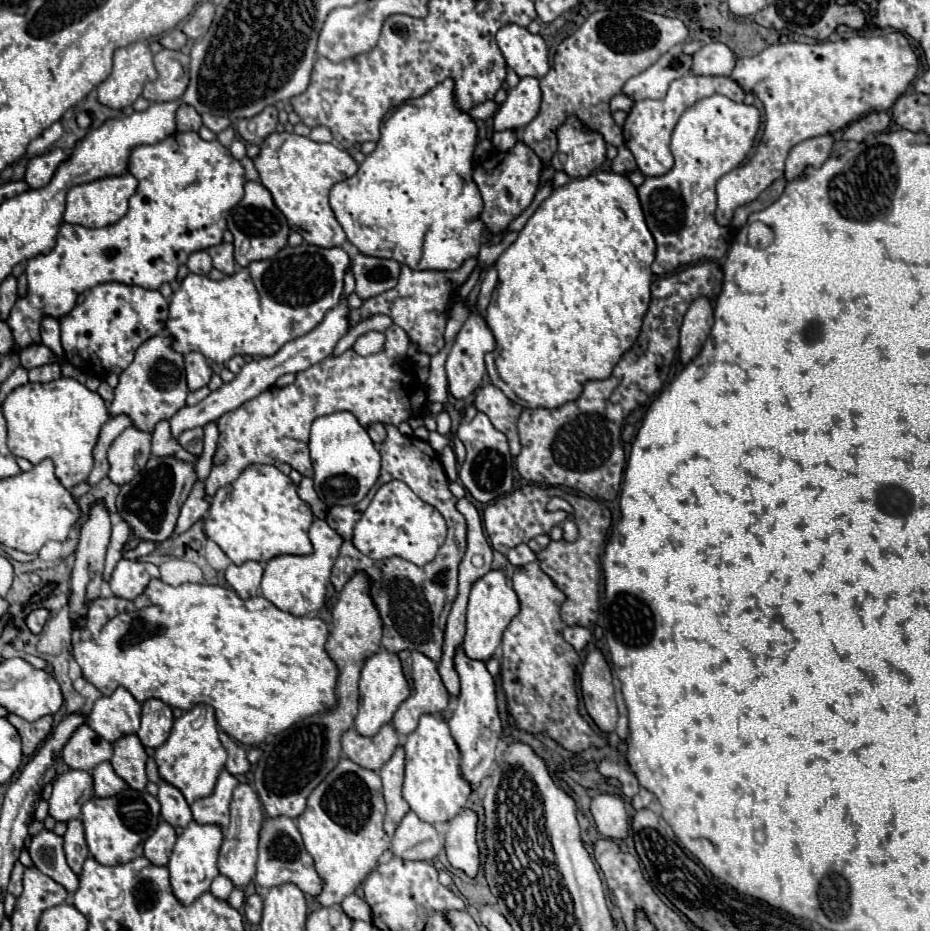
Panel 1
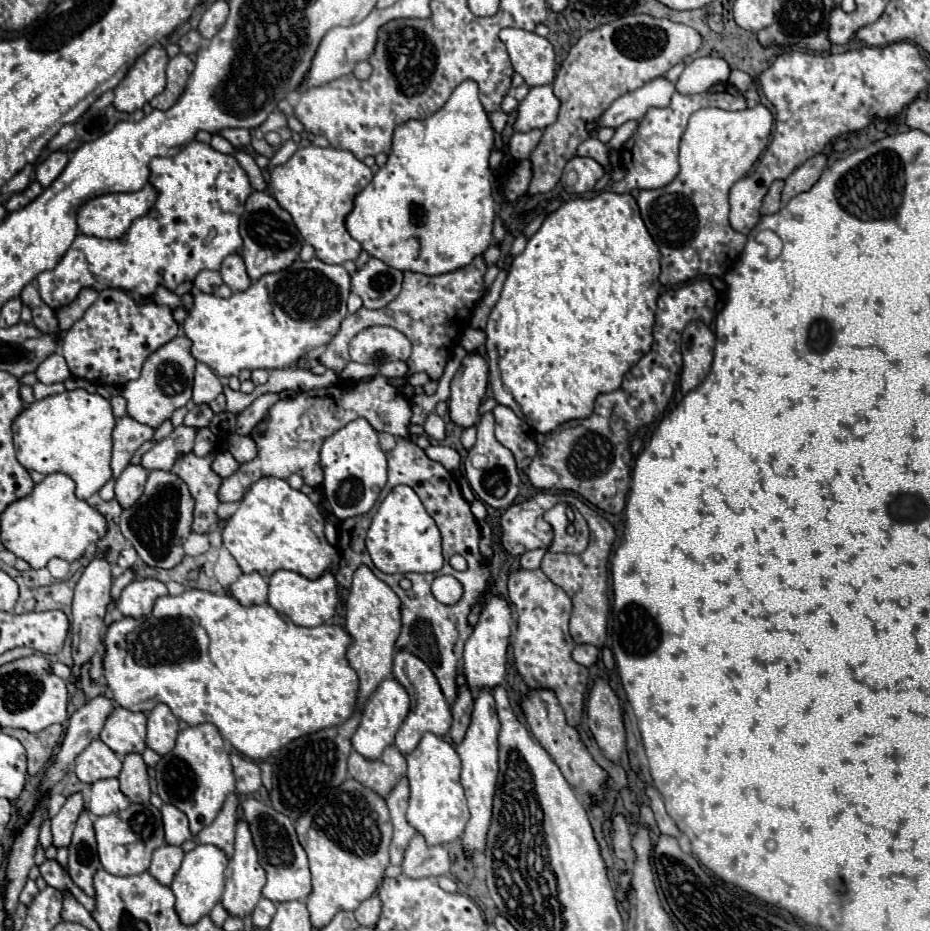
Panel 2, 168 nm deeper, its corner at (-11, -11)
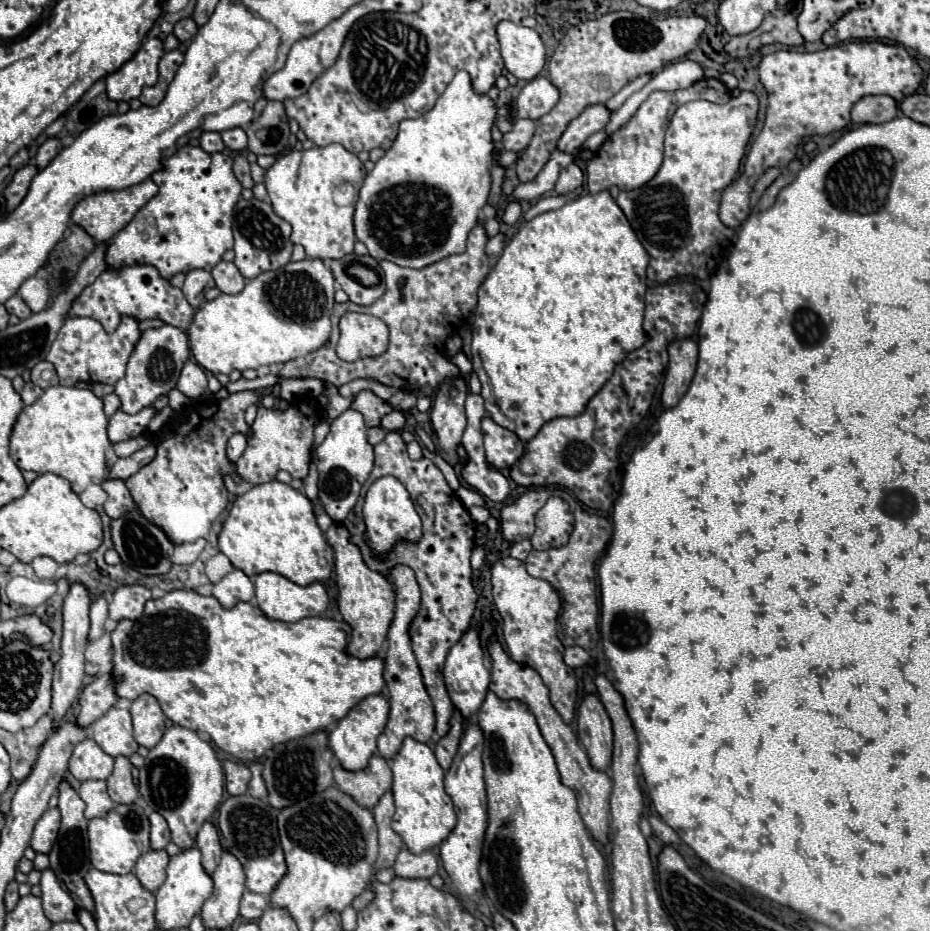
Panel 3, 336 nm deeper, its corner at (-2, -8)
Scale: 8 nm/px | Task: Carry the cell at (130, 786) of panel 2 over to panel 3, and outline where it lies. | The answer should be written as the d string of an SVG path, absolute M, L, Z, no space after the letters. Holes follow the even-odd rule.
M116 757L116 767L106 783L114 803L134 803L134 799L138 797L138 789L132 779L132 763L128 761L128 757Z

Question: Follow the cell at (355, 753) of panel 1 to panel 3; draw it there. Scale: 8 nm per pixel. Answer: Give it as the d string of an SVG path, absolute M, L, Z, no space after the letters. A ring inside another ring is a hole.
M374 755L366 769L346 771L338 761L334 761L334 781L336 787L354 797L366 809L374 809L378 799L392 787L392 769L384 757Z

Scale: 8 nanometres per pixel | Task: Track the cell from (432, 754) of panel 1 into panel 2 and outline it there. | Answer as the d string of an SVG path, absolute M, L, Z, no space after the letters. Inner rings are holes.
M425 732L417 748L407 756L407 778L409 778L409 808L407 822L425 838L427 846L447 844L457 840L469 820L467 800L459 782L461 760L455 748L439 736Z

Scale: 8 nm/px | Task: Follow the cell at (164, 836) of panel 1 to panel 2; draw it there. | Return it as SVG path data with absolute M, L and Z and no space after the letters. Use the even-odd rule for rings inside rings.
M163 844L161 848L157 848L153 852L153 858L151 858L151 866L149 866L149 874L163 886L169 886L173 882L173 876L175 872L179 870L181 866L181 860L183 860L183 850L179 846L169 846L169 844Z

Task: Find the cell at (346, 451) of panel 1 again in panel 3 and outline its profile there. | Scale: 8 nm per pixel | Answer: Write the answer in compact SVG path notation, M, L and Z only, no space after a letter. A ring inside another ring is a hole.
M348 409L338 419L332 421L330 433L316 447L316 465L318 465L318 475L320 475L318 477L320 501L326 513L336 523L340 523L356 505L360 489L374 467L374 447L368 443L368 429L364 425L364 417L358 411Z

